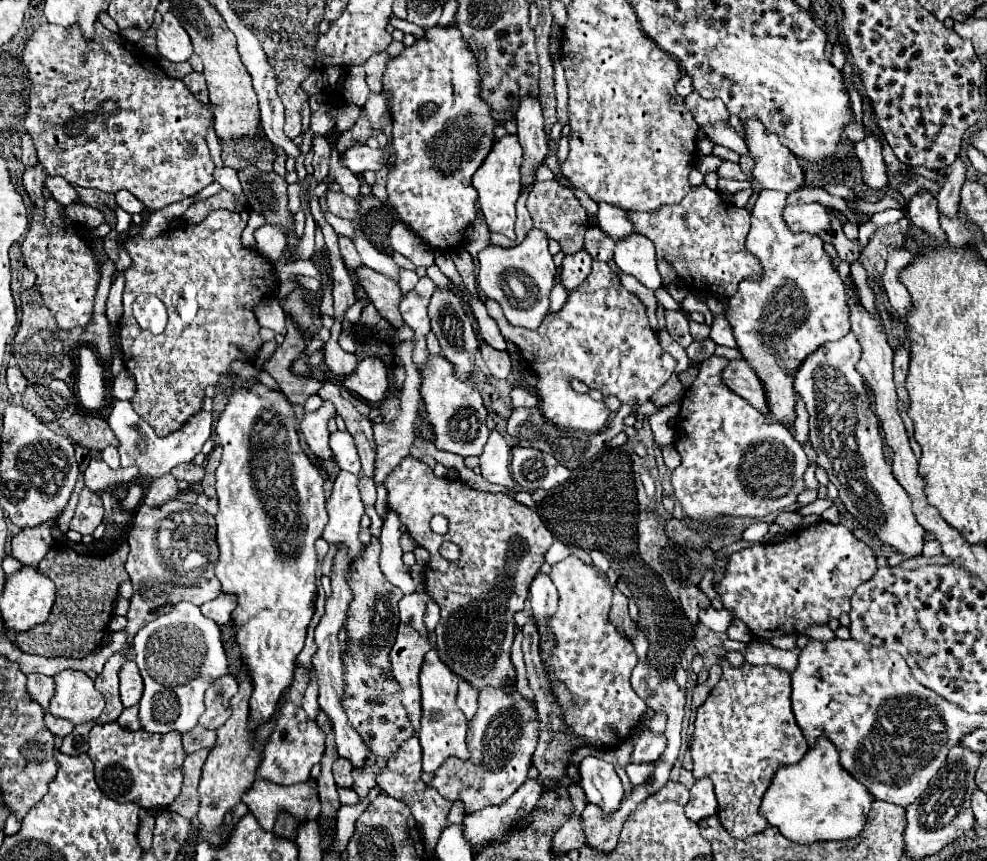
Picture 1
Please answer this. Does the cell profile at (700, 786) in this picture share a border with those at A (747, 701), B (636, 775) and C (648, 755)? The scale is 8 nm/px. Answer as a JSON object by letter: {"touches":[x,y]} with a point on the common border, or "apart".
{"A":{"touches":[713,790]},"B":"apart","C":"apart"}

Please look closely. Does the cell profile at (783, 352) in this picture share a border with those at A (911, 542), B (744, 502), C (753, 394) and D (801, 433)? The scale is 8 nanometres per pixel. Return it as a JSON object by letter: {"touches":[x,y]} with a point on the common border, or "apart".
{"A":{"touches":[813,352]},"B":{"touches":[776,420]},"C":{"touches":[763,384]},"D":{"touches":[794,406]}}

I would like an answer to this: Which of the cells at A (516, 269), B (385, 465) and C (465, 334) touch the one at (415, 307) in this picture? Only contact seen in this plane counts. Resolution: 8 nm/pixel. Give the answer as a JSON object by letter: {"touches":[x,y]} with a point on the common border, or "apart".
{"A":"apart","B":{"touches":[412,356]},"C":{"touches":[427,309]}}

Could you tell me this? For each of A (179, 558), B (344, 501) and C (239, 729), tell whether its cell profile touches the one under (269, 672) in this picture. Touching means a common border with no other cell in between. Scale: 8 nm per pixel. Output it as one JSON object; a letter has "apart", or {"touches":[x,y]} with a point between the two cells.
{"A":{"touches":[218,554]},"B":{"touches":[327,516]},"C":{"touches":[249,703]}}

